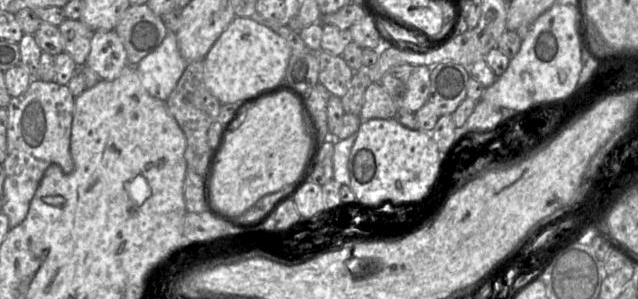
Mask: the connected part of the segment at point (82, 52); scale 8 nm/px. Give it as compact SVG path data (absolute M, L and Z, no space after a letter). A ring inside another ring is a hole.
M67 19L58 26L63 37L63 49L75 63L86 65L90 52L90 42L94 31L79 19Z

